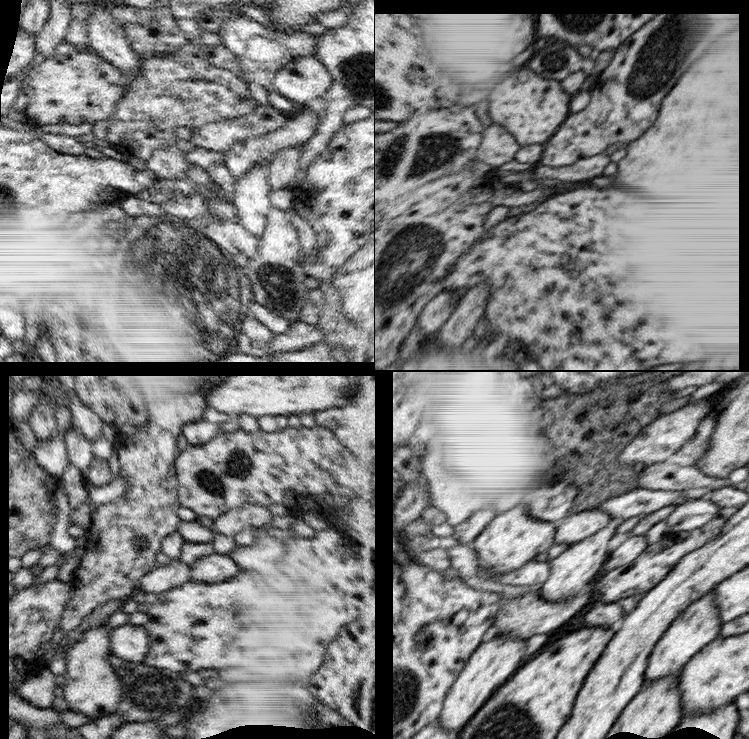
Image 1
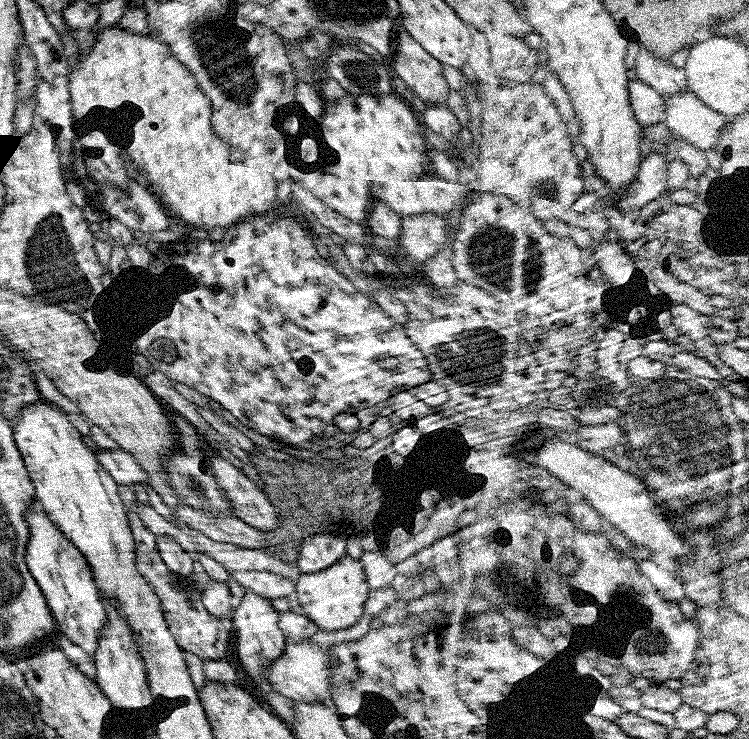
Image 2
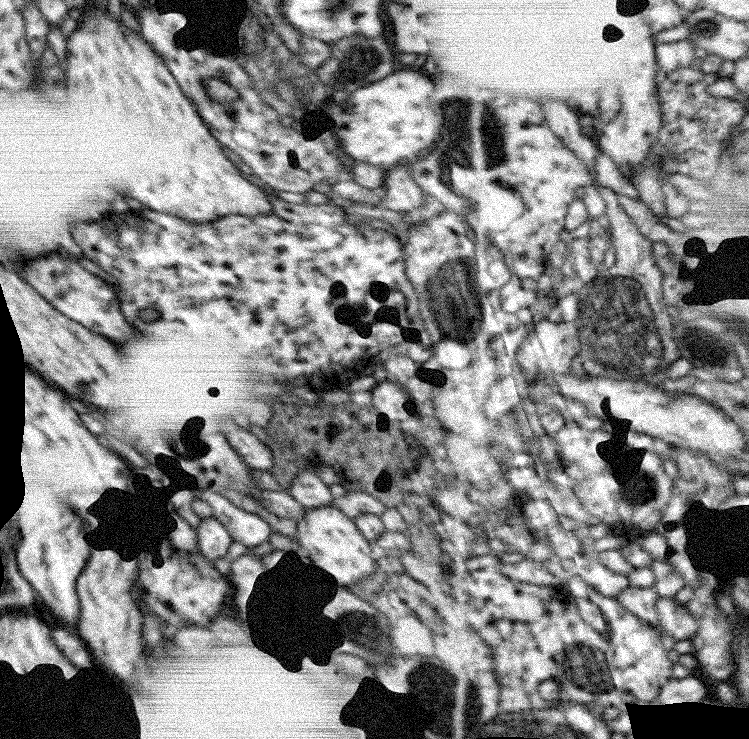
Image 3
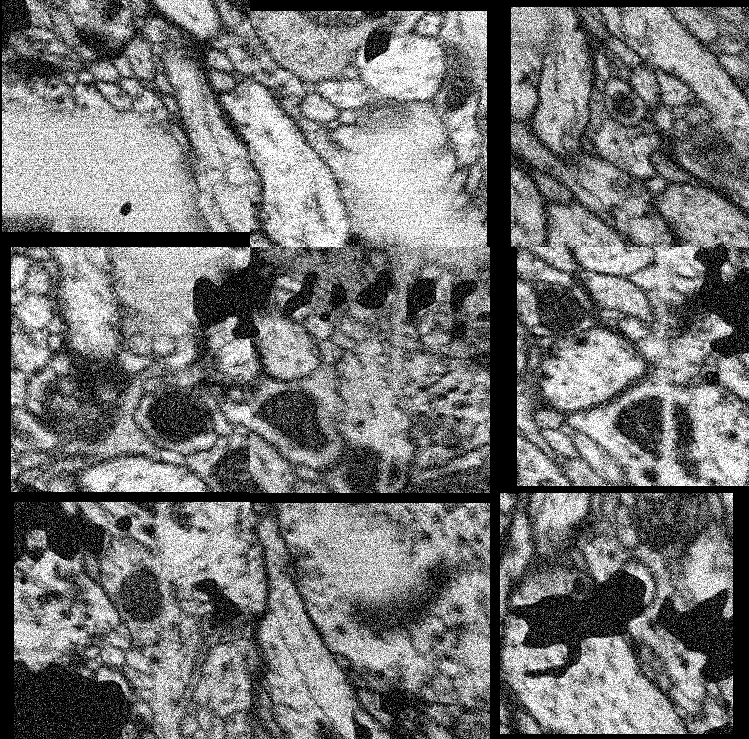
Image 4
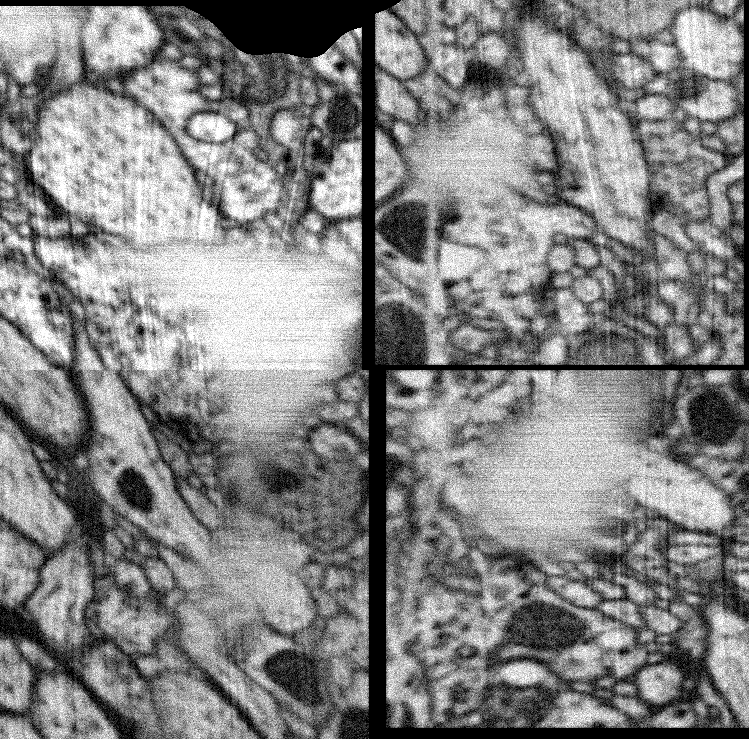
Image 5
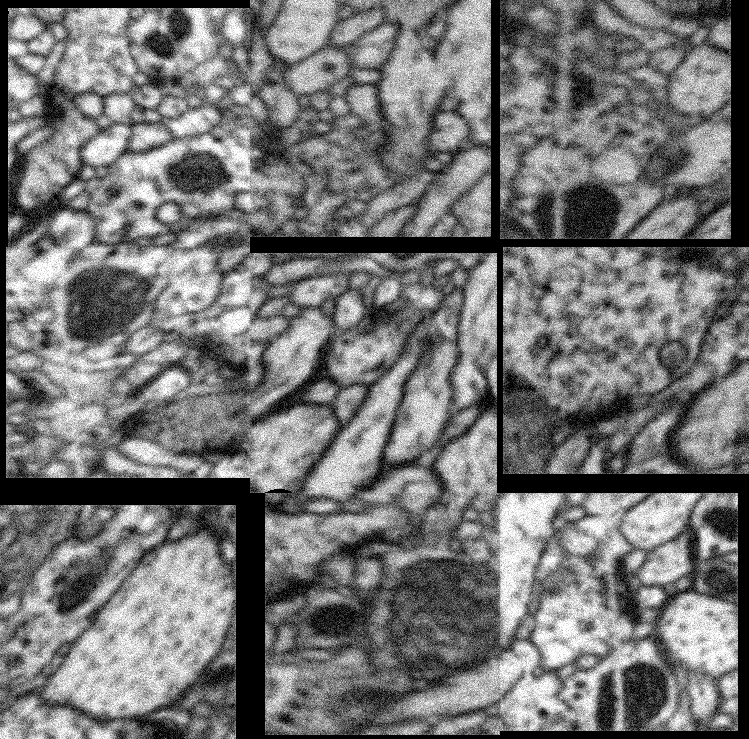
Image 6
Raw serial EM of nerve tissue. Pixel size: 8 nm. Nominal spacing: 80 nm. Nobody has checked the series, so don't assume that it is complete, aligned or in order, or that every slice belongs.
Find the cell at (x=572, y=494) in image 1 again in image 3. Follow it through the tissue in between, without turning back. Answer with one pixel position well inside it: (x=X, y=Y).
(x=308, y=489)

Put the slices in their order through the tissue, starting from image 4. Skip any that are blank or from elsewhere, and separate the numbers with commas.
4, 5, 3, 6, 2, 1

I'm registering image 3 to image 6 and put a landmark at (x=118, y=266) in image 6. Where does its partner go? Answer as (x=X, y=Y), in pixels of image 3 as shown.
(x=451, y=254)

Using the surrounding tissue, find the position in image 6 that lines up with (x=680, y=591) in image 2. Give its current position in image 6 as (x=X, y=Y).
(x=436, y=730)

